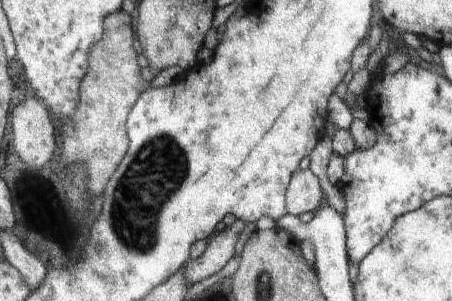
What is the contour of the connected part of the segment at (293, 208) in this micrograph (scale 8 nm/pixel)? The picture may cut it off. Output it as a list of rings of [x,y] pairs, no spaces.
[[[310,169],[297,170],[289,178],[288,192],[286,193],[286,212],[293,217],[304,212],[314,212],[320,208],[322,190],[318,180]]]

